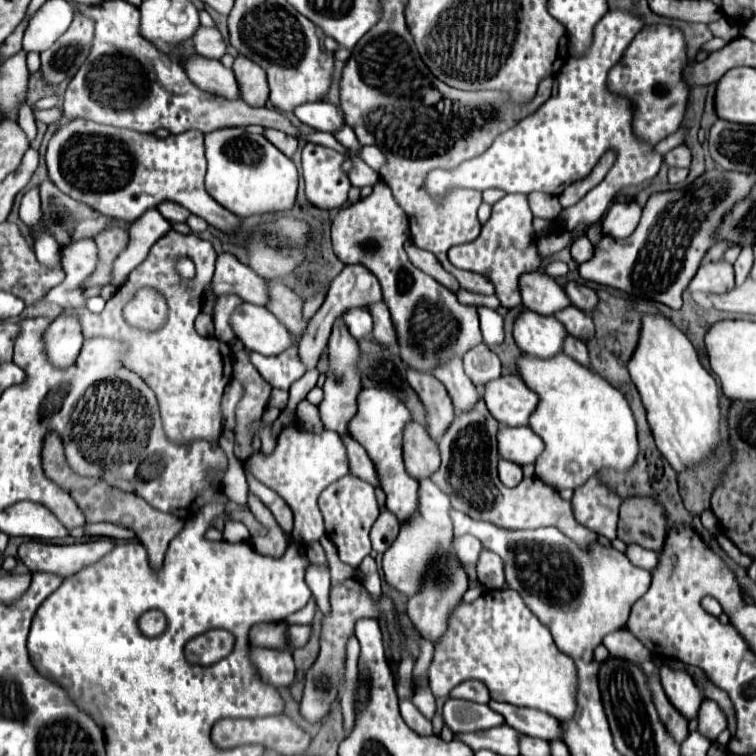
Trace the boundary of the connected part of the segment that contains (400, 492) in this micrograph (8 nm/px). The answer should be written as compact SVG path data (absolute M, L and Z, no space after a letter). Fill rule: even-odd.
M363 389L357 397L357 413L349 421L349 437L353 437L359 445L365 447L369 459L375 463L375 471L379 477L379 487L387 495L387 509L395 513L399 521L407 521L417 505L417 489L419 483L409 477L403 465L403 451L401 451L401 435L403 427L411 421L409 409L385 389Z

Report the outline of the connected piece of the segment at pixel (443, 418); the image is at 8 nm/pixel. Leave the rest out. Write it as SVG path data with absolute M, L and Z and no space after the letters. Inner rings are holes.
M413 369L407 371L407 383L419 395L425 407L425 429L429 437L439 441L455 419L455 409L447 389L443 389L443 385L433 375L415 373Z

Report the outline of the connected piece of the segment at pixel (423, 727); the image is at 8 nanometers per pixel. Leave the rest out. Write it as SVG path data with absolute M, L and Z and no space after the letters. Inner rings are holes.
M409 699L399 701L399 705L401 705L401 715L403 715L405 723L407 723L417 735L431 735L431 733L433 733L431 721L429 721Z

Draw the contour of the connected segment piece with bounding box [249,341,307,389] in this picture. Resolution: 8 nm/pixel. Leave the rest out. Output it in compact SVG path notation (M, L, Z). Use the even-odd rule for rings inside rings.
M297 341L279 355L265 357L265 355L251 351L249 357L251 357L251 363L257 367L257 371L263 375L263 379L271 387L279 387L279 389L289 389L291 383L303 377L303 373L307 371L299 359Z

